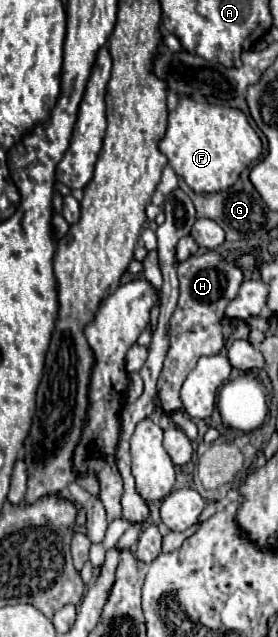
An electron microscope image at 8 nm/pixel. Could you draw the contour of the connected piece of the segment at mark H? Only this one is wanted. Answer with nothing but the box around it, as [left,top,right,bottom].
[158,252,244,414]

